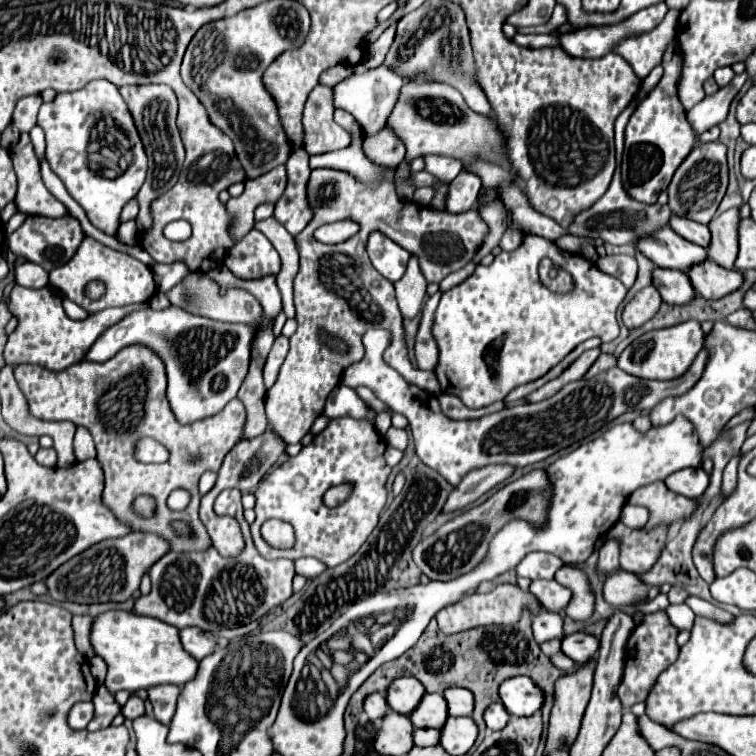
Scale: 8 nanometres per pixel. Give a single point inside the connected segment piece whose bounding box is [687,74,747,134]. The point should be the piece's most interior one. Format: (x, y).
(712, 110)

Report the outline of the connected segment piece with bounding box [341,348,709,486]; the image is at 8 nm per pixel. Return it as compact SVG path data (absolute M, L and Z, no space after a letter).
M369 348L365 350L365 358L359 364L349 366L343 372L341 382L349 388L371 388L379 400L389 404L391 410L403 414L409 420L417 456L421 458L421 462L437 470L453 486L457 486L471 470L489 464L509 464L513 468L523 468L541 462L551 454L591 436L593 432L607 426L607 422L619 418L625 412L651 410L669 396L681 396L689 392L693 384L697 384L709 360L707 348L703 348L697 354L689 372L669 382L639 380L623 372L621 368L611 368L591 380L571 382L563 386L555 396L535 404L511 406L477 420L453 420L441 412L439 400L435 396L421 394L415 384L409 384L399 372L389 368L383 360L383 352L373 352Z

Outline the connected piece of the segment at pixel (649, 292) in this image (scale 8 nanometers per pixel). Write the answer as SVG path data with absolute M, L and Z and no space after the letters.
M647 286L641 292L635 294L635 298L625 306L623 310L623 322L627 328L639 328L647 320L651 320L657 314L657 308L661 306L661 296L657 288Z

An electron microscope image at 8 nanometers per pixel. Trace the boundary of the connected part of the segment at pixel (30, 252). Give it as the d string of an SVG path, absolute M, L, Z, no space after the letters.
M29 216L21 228L17 228L9 236L9 250L15 256L23 256L33 264L39 264L47 272L53 268L59 268L61 264L67 264L71 256L77 252L79 244L83 242L85 234L77 218L73 216L63 216L63 218L47 218L47 216Z

